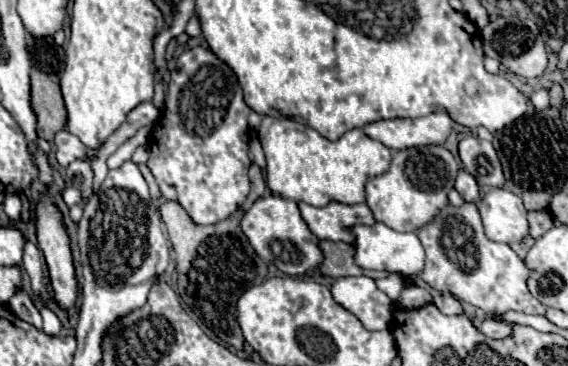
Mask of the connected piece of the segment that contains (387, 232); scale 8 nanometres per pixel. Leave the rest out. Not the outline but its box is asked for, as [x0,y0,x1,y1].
[352,223,424,277]

